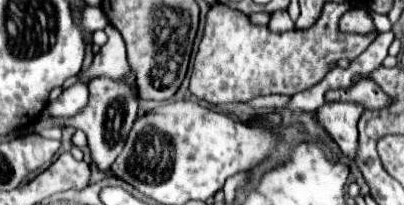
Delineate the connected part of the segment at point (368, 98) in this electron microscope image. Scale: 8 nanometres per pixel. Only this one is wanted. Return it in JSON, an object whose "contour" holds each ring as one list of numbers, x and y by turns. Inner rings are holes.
{"contour":[[367,81,367,83,357,83,353,89,335,89,329,91,325,95,325,99,329,103,333,101,345,101,345,103,359,103,365,109,373,109,373,107,385,107,387,105,387,95,383,95,383,91,379,89,379,85,375,81]]}

